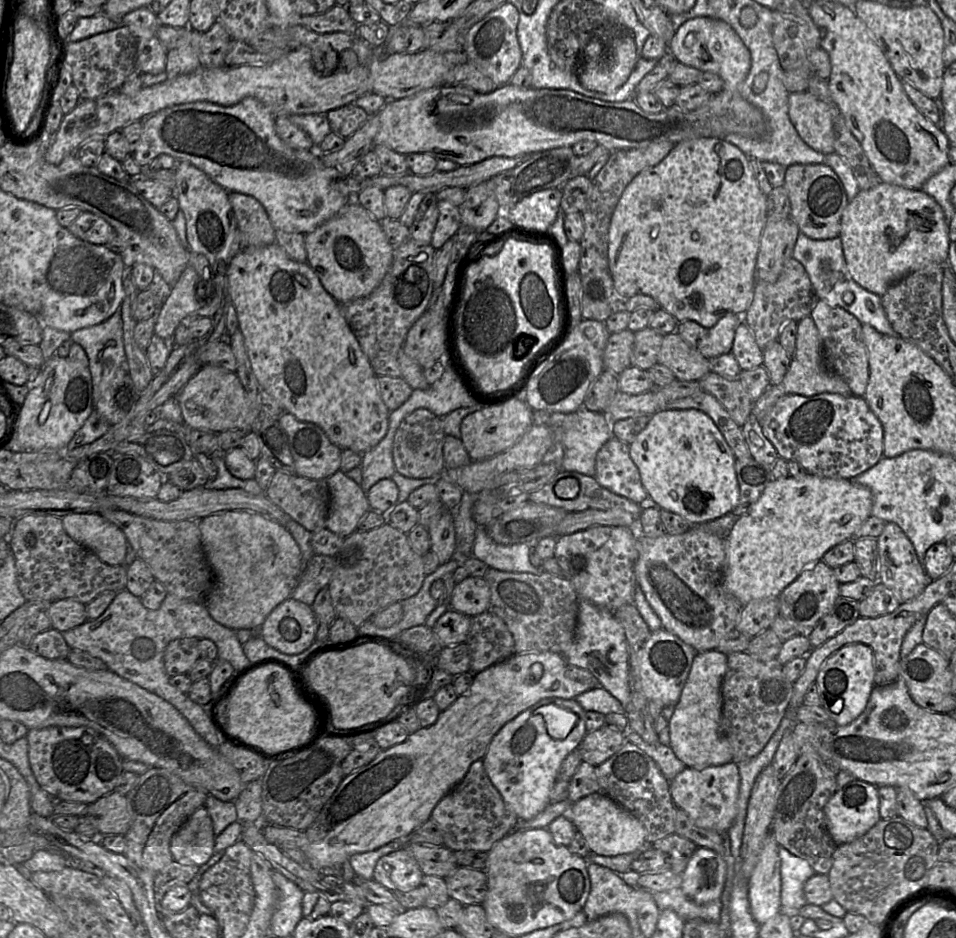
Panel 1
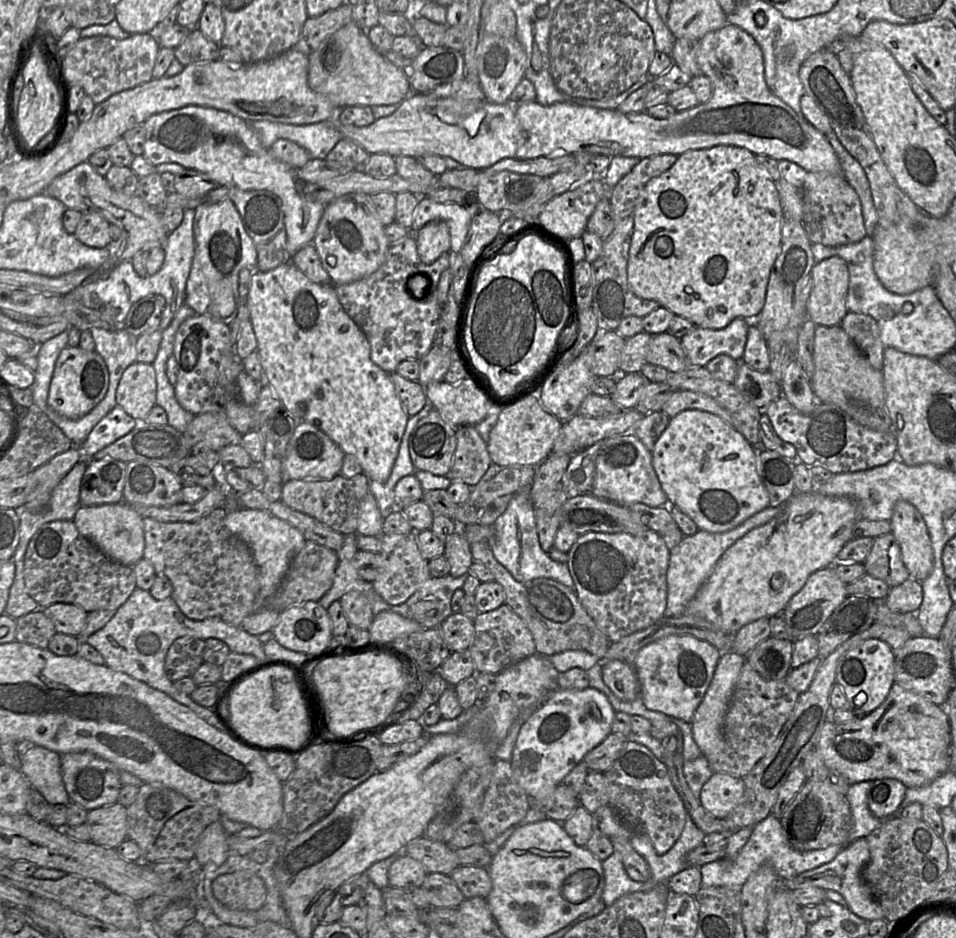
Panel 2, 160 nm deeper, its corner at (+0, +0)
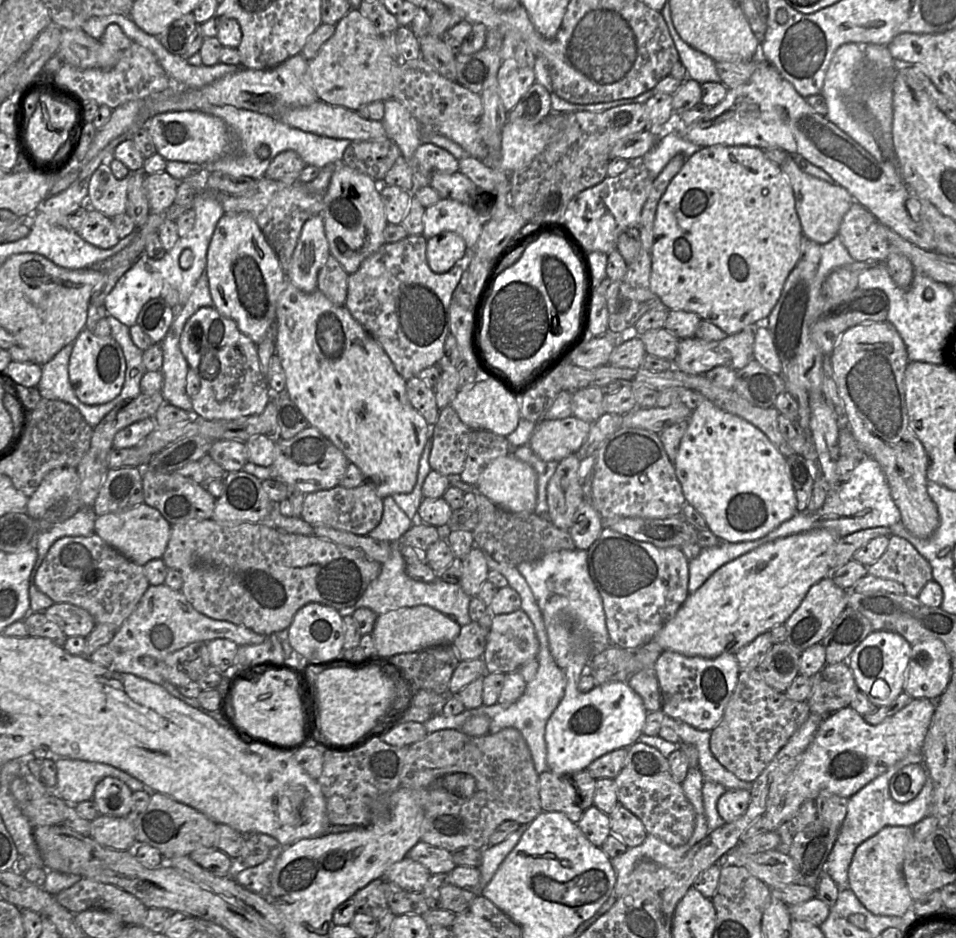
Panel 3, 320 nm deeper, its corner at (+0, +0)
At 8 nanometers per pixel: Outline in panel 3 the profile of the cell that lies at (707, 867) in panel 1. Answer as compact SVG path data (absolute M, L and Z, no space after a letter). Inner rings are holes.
M913 699L882 723L872 725L851 707L827 716L793 774L788 790L779 791L772 806L762 816L764 832L778 827L797 815L808 800L815 800L821 791L850 798L898 761L912 754L922 754L922 748L935 710L935 701Z

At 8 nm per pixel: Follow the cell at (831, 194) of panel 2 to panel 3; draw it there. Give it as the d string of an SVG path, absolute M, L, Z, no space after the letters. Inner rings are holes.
M854 201L842 219L838 236L855 261L871 265L877 262L885 263L892 250L888 241L889 233L890 228L881 224L867 208Z

